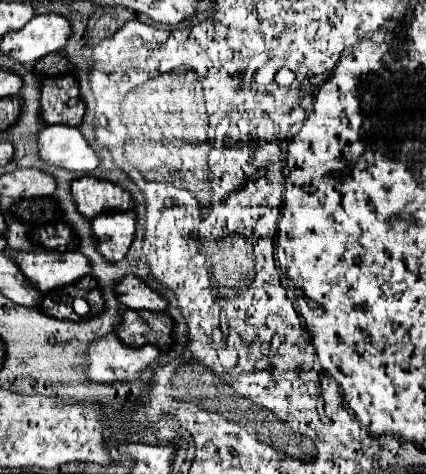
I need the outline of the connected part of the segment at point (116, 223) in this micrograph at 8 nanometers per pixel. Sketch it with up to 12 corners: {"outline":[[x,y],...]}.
{"outline":[[135,211],[93,219],[97,251],[121,261],[135,237]]}

